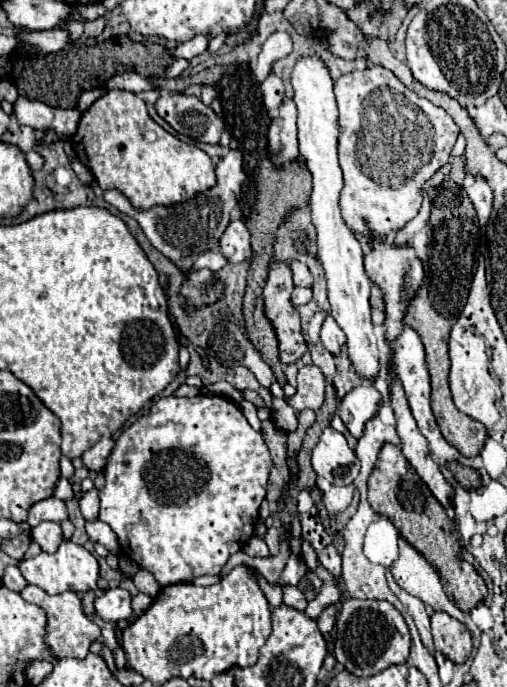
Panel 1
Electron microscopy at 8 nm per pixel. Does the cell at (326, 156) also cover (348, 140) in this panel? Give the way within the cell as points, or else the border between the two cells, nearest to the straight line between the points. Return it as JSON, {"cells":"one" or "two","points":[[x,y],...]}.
{"cells":"two","points":[[334,82],[334,96],[338,105],[338,162],[344,179],[344,187],[340,196],[342,218],[345,225],[352,232]]}

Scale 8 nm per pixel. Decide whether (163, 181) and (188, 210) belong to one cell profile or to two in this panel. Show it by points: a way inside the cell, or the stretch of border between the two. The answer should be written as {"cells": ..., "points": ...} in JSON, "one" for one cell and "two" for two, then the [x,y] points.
{"cells":"two","points":[[150,208],[159,205],[167,206],[182,203],[194,197],[197,193],[207,190]]}

